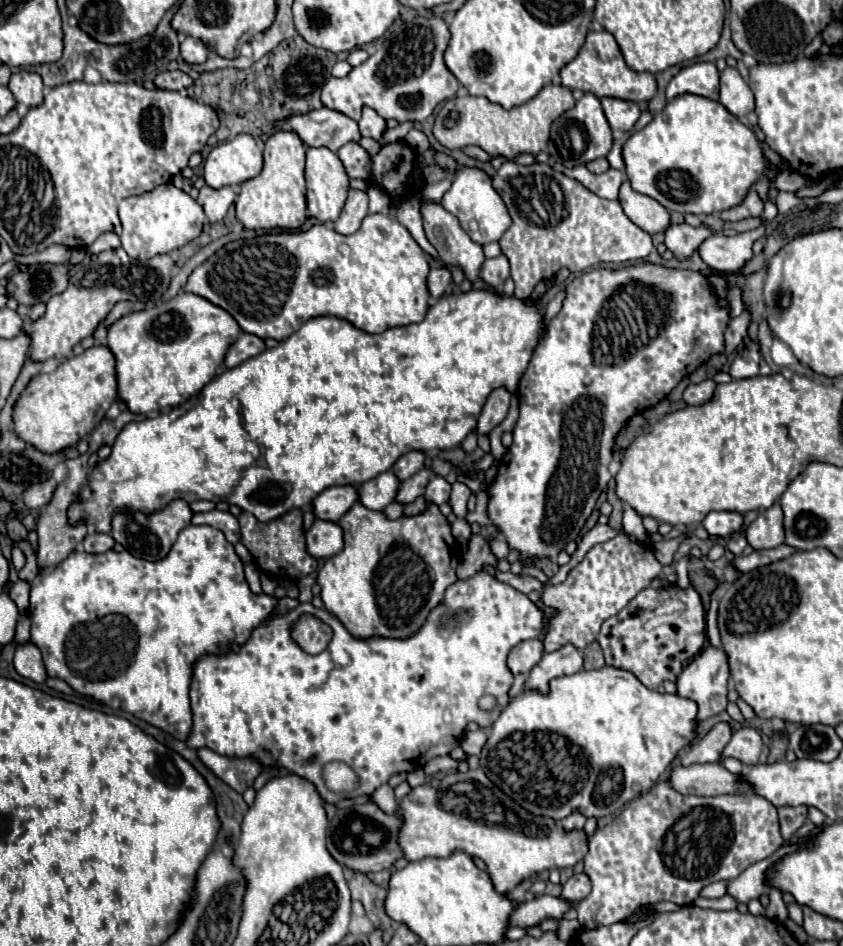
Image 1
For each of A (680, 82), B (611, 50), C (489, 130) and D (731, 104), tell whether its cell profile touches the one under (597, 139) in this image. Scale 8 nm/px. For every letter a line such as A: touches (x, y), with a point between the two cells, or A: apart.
A: apart
B: touches (593, 94)
C: touches (556, 119)
D: apart

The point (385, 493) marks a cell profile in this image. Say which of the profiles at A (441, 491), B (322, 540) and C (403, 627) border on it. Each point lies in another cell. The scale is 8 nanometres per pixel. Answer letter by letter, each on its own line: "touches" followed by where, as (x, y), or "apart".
A: apart
B: apart
C: touches (370, 507)

